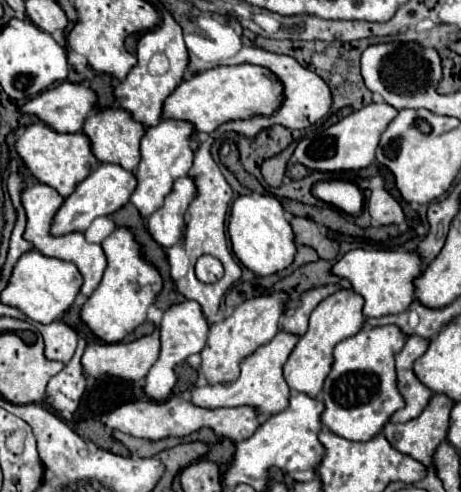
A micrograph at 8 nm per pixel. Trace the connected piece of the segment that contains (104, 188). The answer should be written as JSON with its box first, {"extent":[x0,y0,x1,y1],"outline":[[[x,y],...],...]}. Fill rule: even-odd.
{"extent":[51,164,137,236],"outline":[[[99,164],[97,170],[93,170],[77,188],[75,192],[65,198],[63,206],[59,208],[59,212],[55,214],[55,220],[53,220],[53,228],[51,232],[55,236],[61,236],[61,234],[69,234],[69,232],[85,232],[89,228],[89,224],[97,218],[97,216],[109,216],[113,212],[117,212],[119,208],[123,208],[133,190],[137,188],[137,178],[133,172],[121,168],[119,164]]]}

